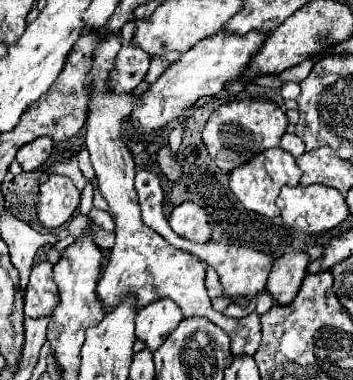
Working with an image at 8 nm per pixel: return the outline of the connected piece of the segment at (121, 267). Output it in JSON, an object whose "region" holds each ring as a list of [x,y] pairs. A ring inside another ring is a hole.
{"region":[[[109,33],[107,39],[99,41],[99,45],[93,49],[93,67],[85,79],[85,85],[91,87],[89,91],[89,103],[87,103],[87,121],[85,121],[85,147],[91,153],[91,163],[95,169],[95,177],[99,183],[99,191],[103,199],[107,201],[109,209],[115,213],[115,247],[111,249],[109,263],[105,265],[95,295],[103,307],[105,313],[113,311],[127,295],[133,295],[137,301],[137,309],[143,309],[145,305],[157,301],[157,299],[173,299],[181,311],[183,317],[207,317],[217,327],[221,327],[231,337],[231,353],[233,355],[255,355],[257,347],[261,345],[261,323],[257,313],[249,313],[243,319],[231,319],[223,313],[217,313],[211,307],[211,299],[205,289],[205,267],[203,263],[193,257],[191,253],[185,253],[181,249],[175,249],[169,245],[159,233],[155,233],[151,227],[147,227],[141,219],[141,209],[137,203],[137,193],[133,187],[135,177],[135,161],[127,145],[123,143],[123,121],[129,117],[133,107],[137,105],[137,97],[133,95],[115,95],[109,75],[115,67],[117,51],[121,49],[121,33]]]}

